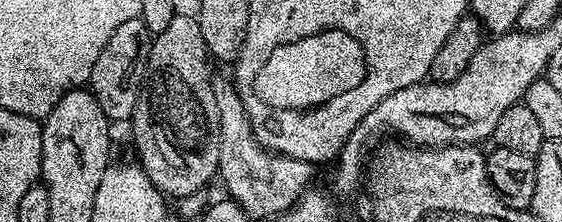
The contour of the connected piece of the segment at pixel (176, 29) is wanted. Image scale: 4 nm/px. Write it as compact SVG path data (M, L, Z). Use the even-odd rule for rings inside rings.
M174 16L164 31L153 34L150 42L150 58L142 89L134 108L132 126L134 141L138 144L138 157L143 172L151 183L167 198L181 199L205 190L210 180L218 177L220 163L220 115L216 111L216 95L212 84L212 58L206 51L204 35L200 35L197 16Z

